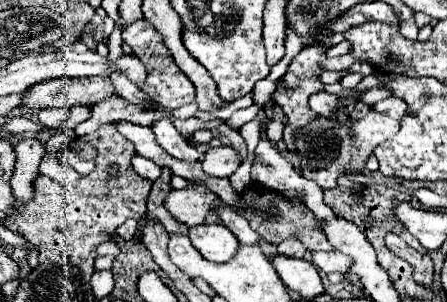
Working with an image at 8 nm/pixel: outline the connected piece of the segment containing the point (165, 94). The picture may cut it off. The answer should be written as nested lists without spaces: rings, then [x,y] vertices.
[[[145,19],[135,21],[123,29],[123,43],[127,43],[133,49],[133,53],[139,55],[139,59],[143,61],[143,65],[147,69],[147,79],[141,85],[141,91],[147,93],[153,107],[179,109],[181,105],[195,101],[193,83],[189,81],[189,77],[185,73],[179,71],[179,67],[173,63],[173,57],[169,55],[167,47],[161,43],[161,35],[157,35],[157,31],[153,31],[153,27],[149,27],[149,23],[145,23]]]

